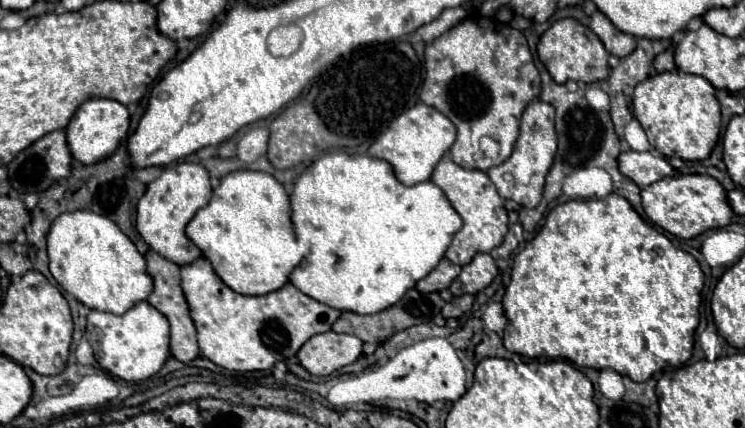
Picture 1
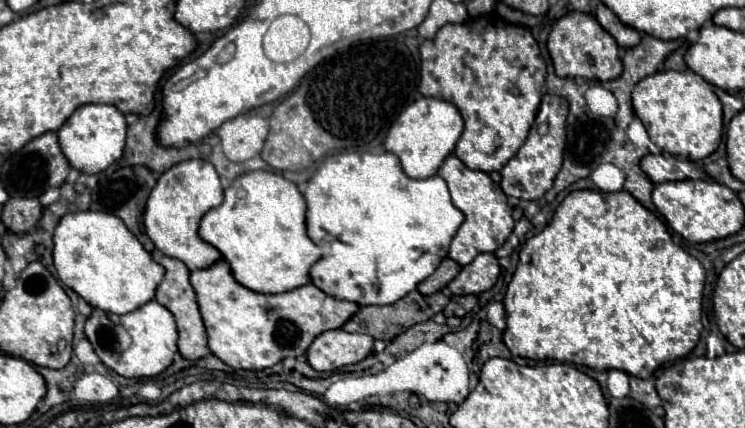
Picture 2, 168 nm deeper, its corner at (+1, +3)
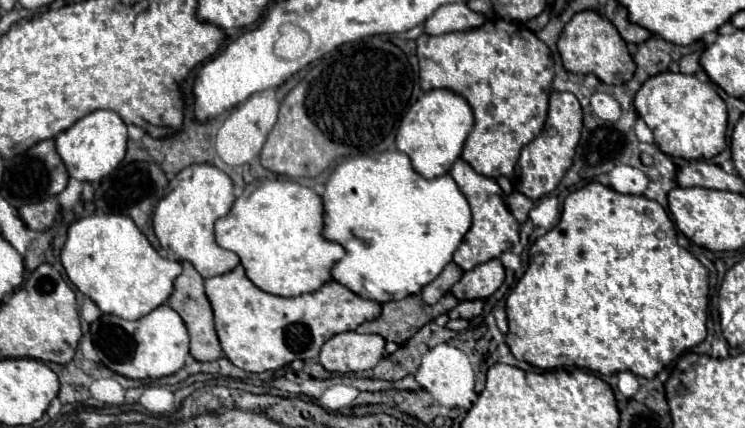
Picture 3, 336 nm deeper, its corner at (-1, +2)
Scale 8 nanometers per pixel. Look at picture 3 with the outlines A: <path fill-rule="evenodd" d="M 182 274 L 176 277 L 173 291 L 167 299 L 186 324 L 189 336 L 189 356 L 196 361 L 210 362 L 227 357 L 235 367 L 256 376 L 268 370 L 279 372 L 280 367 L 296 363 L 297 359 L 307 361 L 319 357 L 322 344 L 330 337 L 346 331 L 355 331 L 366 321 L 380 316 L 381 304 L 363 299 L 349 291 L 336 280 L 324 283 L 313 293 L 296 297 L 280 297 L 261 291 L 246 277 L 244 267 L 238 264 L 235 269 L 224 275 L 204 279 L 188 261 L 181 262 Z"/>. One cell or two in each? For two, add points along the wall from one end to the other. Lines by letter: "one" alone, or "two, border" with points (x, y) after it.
A: two, border (205, 279), (203, 281), (204, 291), (211, 307), (216, 336), (224, 355)

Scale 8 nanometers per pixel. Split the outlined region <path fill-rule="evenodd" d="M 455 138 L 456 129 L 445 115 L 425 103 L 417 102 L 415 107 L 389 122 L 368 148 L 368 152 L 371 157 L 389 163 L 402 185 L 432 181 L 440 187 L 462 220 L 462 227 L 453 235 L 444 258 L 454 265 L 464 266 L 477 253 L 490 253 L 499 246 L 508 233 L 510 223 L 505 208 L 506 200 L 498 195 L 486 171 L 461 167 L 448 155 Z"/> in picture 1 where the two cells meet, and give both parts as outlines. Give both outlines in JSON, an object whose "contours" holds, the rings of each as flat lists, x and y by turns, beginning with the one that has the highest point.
{"contours":[[[417,102,415,107,389,122,368,148,368,152,371,157,389,163,396,179,402,185,410,186,430,181,434,167,445,154,448,154,455,138,456,129,445,115,425,103]],[[445,154,434,167,430,181,440,187,453,210,457,211,462,220,462,227,453,235,444,258,454,265,464,266,472,261,477,253,490,253,504,241,510,226,505,208,506,200,498,195,486,171,461,167,454,163,451,156]]]}

